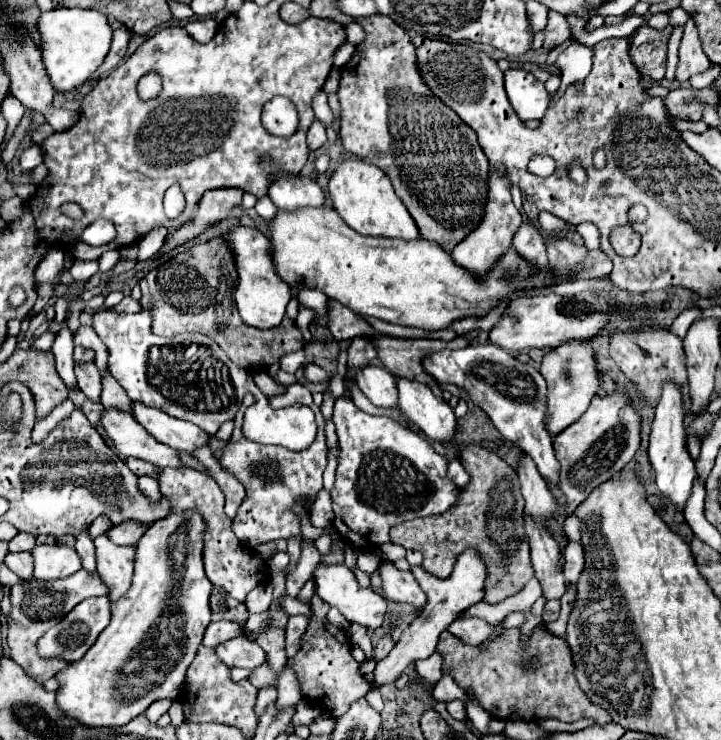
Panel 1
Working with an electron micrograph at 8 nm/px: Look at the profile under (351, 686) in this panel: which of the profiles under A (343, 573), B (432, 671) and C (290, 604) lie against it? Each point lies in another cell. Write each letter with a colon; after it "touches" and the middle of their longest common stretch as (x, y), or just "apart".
A: touches (321, 597)
B: apart
C: touches (312, 611)

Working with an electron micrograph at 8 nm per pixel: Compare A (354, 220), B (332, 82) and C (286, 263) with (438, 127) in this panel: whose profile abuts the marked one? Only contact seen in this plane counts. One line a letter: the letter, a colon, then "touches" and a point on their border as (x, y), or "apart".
A: touches (393, 190)
B: touches (339, 81)
C: touches (437, 244)

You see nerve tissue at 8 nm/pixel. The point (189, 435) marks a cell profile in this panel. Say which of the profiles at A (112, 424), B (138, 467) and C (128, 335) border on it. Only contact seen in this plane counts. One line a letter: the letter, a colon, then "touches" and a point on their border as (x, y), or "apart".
A: touches (153, 435)
B: apart
C: touches (173, 416)

